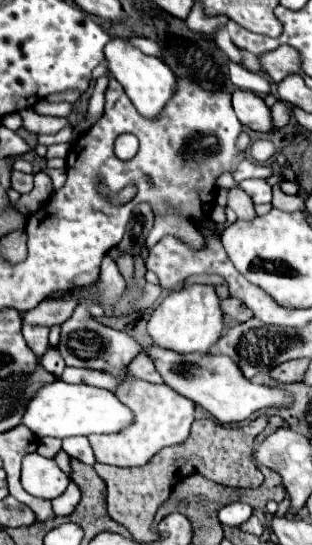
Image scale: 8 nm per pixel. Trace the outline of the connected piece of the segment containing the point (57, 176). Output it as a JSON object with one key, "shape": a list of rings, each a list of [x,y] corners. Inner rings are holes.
{"shape":[[[45,167],[42,172],[48,174],[54,186],[54,189],[51,192],[51,195],[55,193],[55,189],[60,189],[66,182],[67,173],[65,169],[50,169]]]}

